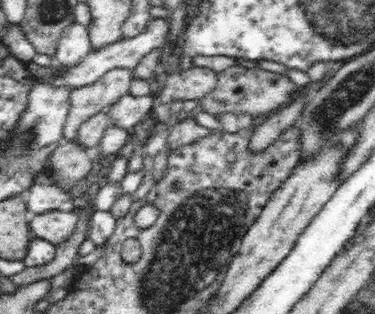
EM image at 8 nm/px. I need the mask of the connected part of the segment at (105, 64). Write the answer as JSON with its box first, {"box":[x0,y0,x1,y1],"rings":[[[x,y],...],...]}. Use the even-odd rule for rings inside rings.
{"box":[35,18,169,91],"rings":[[[152,18],[148,23],[144,32],[133,38],[122,39],[113,45],[107,45],[101,50],[92,50],[88,53],[77,65],[71,67],[64,67],[61,65],[49,67],[49,71],[41,77],[37,77],[35,80],[42,84],[48,83],[53,88],[69,87],[69,91],[79,89],[92,83],[95,83],[109,71],[109,69],[115,69],[115,67],[126,67],[127,69],[133,69],[139,65],[139,61],[143,58],[146,59],[147,53],[156,48],[161,48],[166,41],[169,29],[167,25],[167,18],[159,19]]]}

